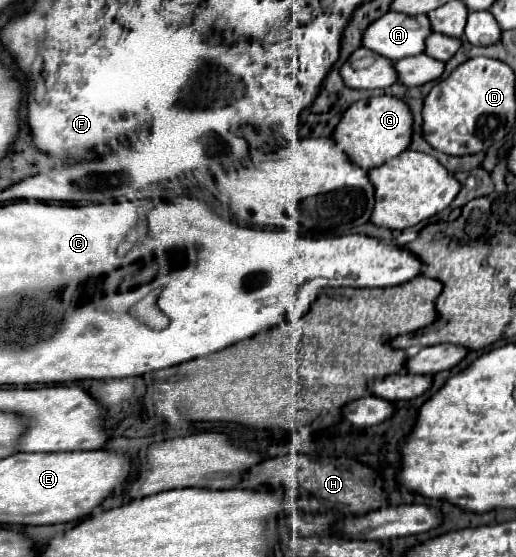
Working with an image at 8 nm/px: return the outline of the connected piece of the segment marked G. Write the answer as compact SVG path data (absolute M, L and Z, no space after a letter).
M375 96L369 100L355 102L343 114L333 138L343 146L343 150L351 156L355 164L371 170L409 150L413 140L413 124L415 118L405 100L395 96Z

